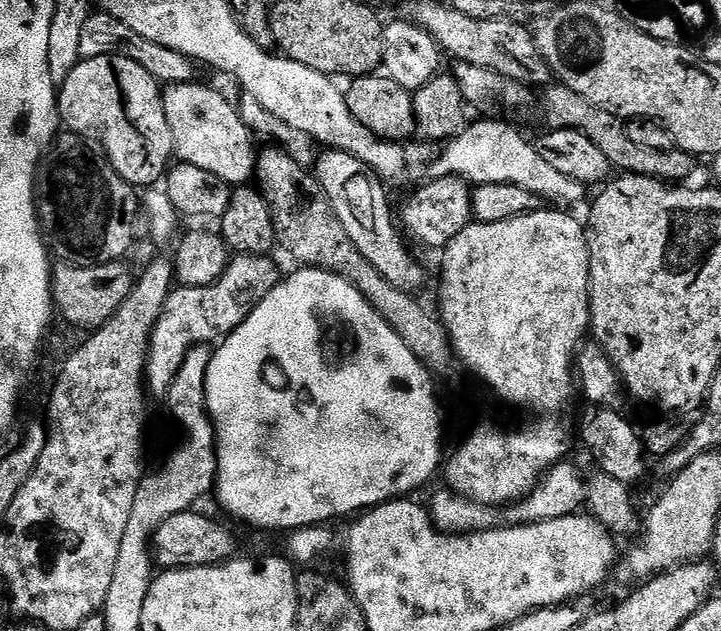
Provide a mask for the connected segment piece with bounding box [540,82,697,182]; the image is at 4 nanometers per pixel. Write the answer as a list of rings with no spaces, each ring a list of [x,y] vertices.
[[[553,82],[543,89],[540,96],[540,116],[544,119],[544,128],[569,128],[578,130],[578,134],[586,134],[602,154],[606,154],[617,173],[629,176],[645,176],[665,182],[684,182],[695,170],[697,161],[689,152],[673,146],[670,150],[653,150],[650,146],[642,146],[638,142],[630,142],[630,134],[625,121],[619,116],[610,114],[610,110],[602,110],[602,106],[594,106],[590,98],[582,98],[582,94],[574,94],[564,84]]]

